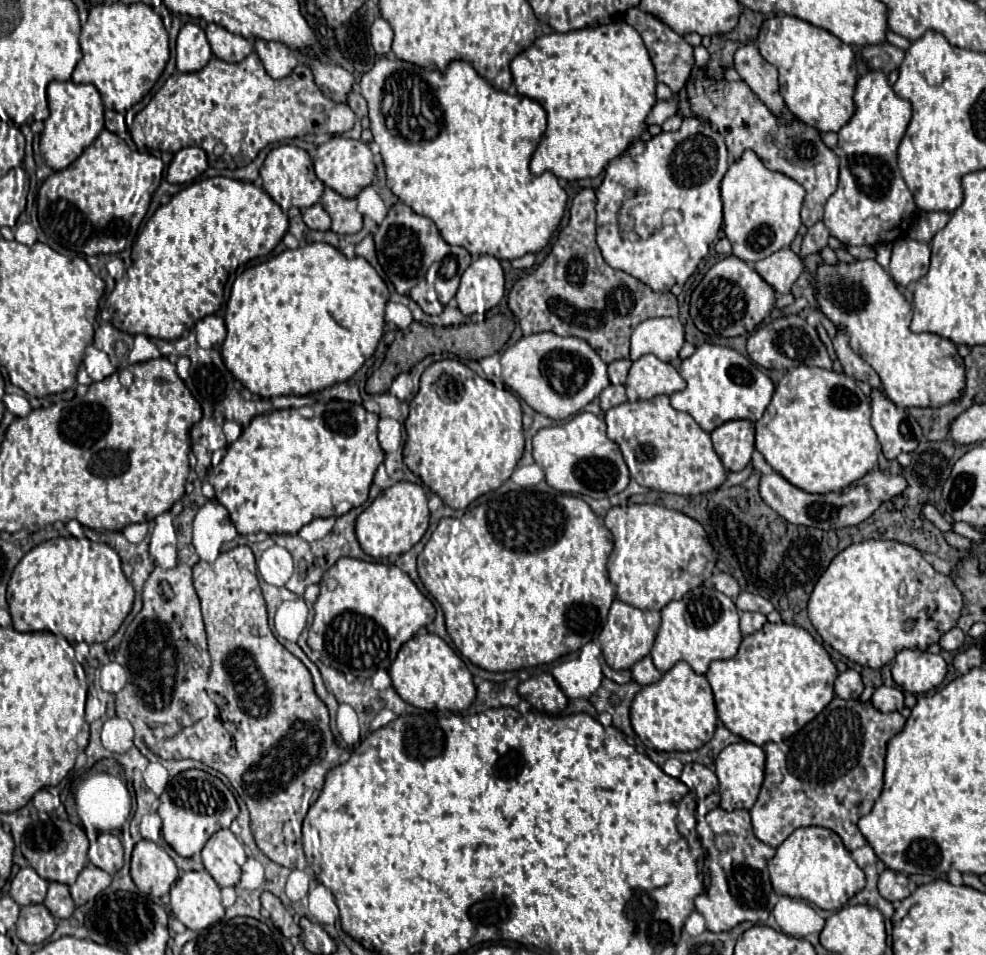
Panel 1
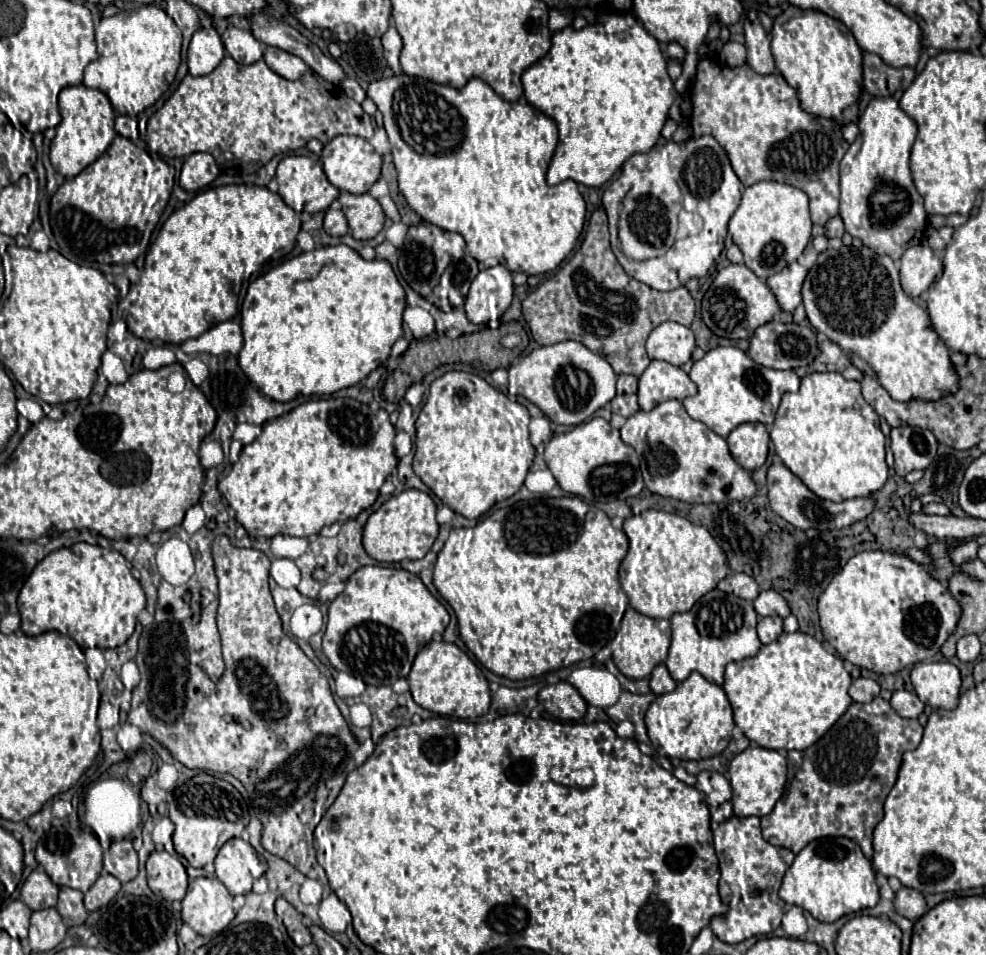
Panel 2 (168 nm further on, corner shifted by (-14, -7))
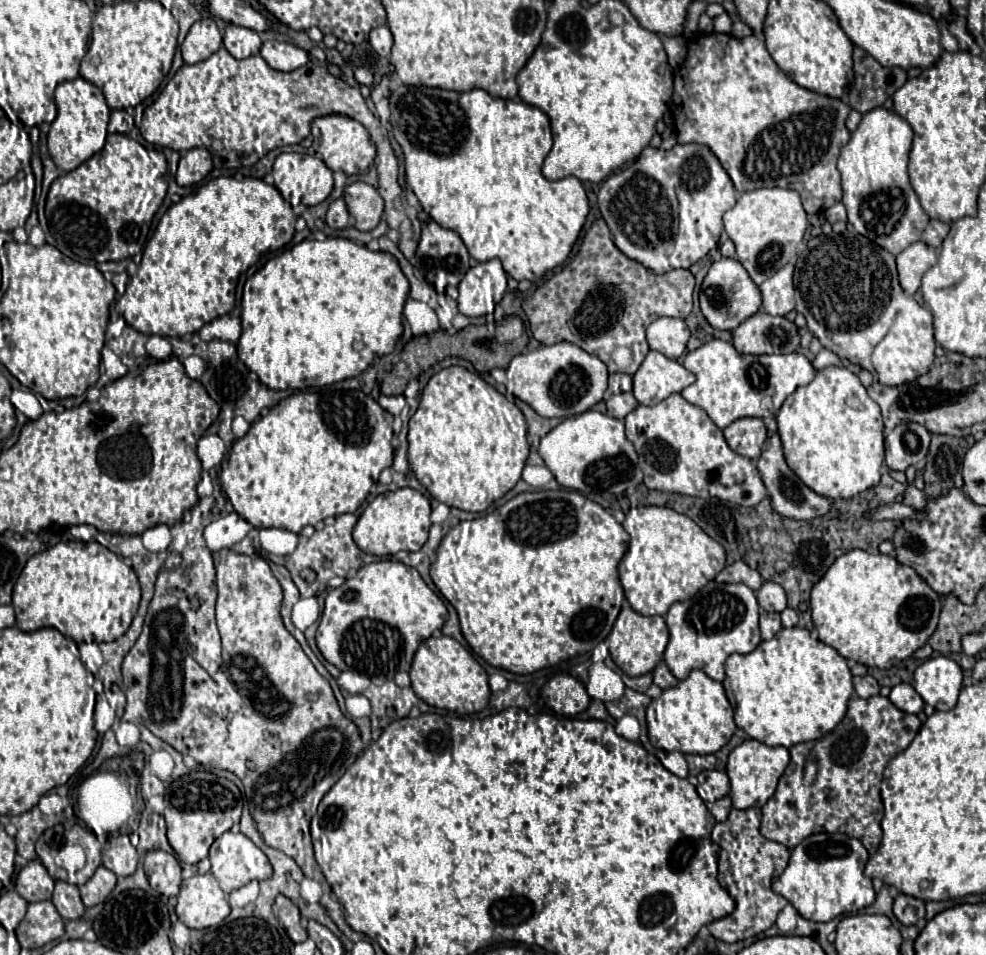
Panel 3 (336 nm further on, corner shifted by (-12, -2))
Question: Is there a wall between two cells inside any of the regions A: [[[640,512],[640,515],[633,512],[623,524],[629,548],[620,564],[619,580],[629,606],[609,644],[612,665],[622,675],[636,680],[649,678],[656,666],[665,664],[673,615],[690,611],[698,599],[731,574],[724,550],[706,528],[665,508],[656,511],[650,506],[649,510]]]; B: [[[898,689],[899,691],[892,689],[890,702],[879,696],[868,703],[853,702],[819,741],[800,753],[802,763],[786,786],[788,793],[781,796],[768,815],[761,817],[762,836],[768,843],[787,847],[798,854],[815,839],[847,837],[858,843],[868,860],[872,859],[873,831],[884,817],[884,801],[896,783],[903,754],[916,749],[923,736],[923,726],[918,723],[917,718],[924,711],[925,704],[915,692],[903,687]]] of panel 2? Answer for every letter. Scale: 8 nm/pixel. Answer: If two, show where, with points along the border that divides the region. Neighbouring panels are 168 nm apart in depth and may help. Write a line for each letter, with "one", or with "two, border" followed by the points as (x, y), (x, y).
A: two, border (629, 606), (647, 616), (667, 618), (669, 620)
B: two, border (890, 702), (889, 704), (901, 716), (916, 719)

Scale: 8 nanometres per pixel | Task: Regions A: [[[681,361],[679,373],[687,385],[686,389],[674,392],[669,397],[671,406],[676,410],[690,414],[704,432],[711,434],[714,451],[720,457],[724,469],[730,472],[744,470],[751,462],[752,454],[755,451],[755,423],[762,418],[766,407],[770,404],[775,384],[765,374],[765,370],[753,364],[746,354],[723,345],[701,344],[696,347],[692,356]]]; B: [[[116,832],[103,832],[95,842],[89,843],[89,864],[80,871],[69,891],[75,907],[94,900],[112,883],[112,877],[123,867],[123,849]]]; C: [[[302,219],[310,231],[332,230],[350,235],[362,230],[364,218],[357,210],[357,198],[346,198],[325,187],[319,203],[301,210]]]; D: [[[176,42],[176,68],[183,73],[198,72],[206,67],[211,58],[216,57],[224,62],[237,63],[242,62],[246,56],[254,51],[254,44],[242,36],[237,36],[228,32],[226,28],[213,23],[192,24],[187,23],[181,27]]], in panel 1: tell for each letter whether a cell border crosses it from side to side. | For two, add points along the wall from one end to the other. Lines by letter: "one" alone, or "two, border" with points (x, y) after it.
A: two, border (754, 423), (749, 419), (732, 419), (718, 425), (710, 433)
B: two, border (89, 863), (101, 868), (112, 875)
C: two, border (318, 203), (329, 215), (330, 229)
D: two, border (204, 26), (204, 33), (213, 56)

